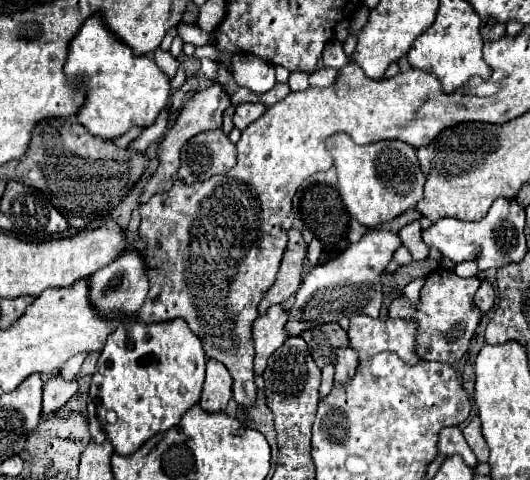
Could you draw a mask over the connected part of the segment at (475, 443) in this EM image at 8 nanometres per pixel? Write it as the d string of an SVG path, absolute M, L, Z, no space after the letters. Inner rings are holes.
M472 418L470 424L462 432L464 432L464 438L466 438L468 446L474 450L478 462L488 462L488 446L486 446L484 436L480 432L480 420Z

